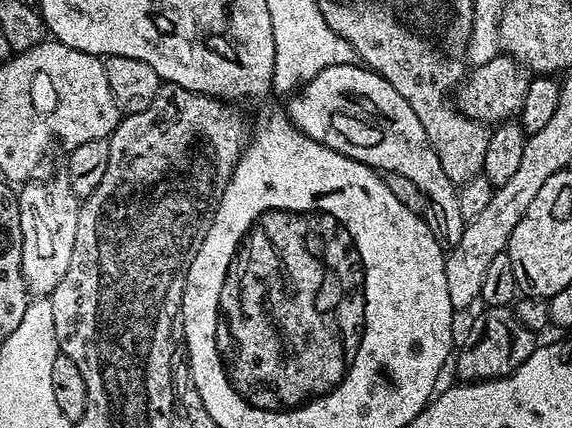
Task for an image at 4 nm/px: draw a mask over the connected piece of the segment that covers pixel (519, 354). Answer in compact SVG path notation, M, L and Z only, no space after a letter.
M489 306L481 309L481 314L472 322L472 327L468 330L468 339L464 342L464 347L455 355L456 374L461 383L471 384L473 382L486 382L493 378L507 378L524 363L526 359L536 350L538 339L519 322L511 313L513 312L506 306Z

